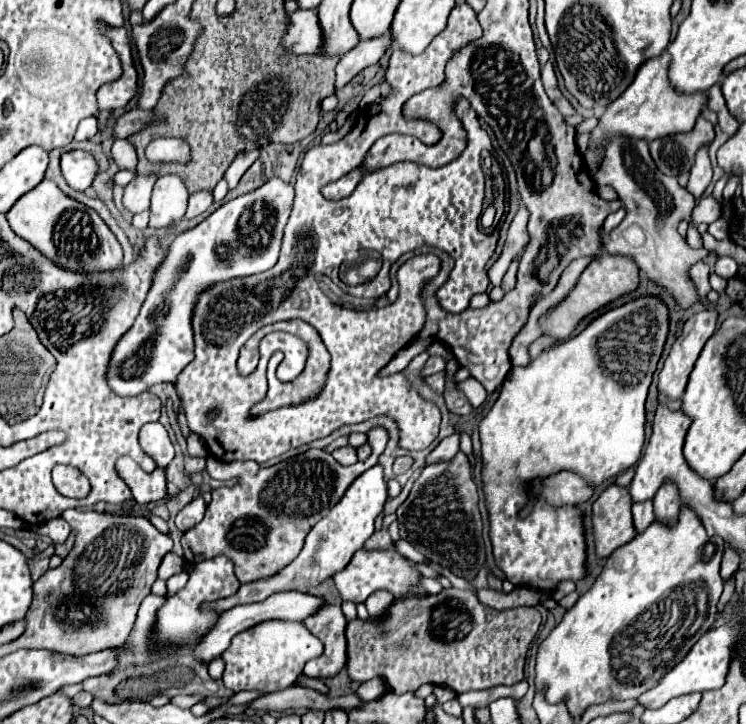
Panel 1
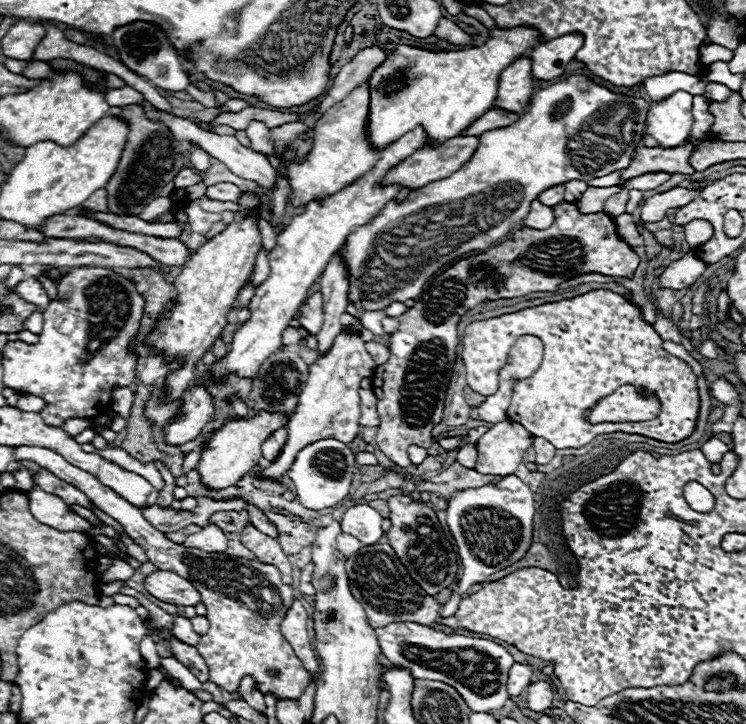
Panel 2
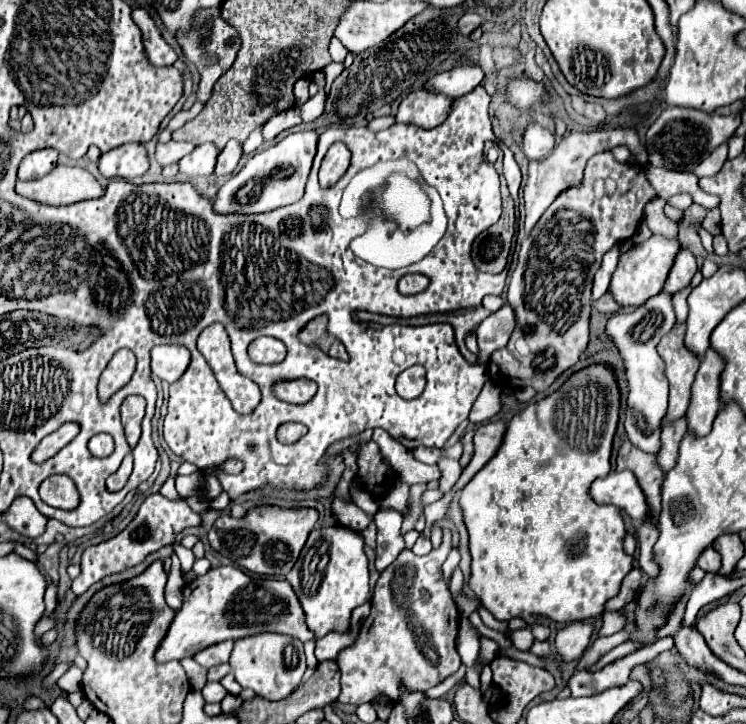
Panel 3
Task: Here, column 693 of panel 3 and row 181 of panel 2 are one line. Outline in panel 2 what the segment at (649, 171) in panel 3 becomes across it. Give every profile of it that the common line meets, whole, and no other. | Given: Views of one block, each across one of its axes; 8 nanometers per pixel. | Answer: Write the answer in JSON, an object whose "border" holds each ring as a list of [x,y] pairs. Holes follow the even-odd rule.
{"border":[[[192,168],[180,170],[180,172],[176,174],[176,178],[174,178],[174,186],[176,186],[176,188],[186,188],[186,186],[192,186],[192,184],[196,184],[196,182],[200,182],[200,176],[198,176]]]}

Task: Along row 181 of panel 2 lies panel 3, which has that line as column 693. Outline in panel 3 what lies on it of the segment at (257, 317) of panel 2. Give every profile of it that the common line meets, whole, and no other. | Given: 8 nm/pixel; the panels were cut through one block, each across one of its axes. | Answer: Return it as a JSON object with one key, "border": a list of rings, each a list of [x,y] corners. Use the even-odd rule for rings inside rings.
{"border":[[[676,324],[674,330],[658,344],[658,352],[666,364],[666,378],[670,382],[670,404],[666,416],[660,422],[660,428],[684,416],[690,400],[690,386],[700,366],[700,360],[686,350],[682,338],[684,324]]]}

